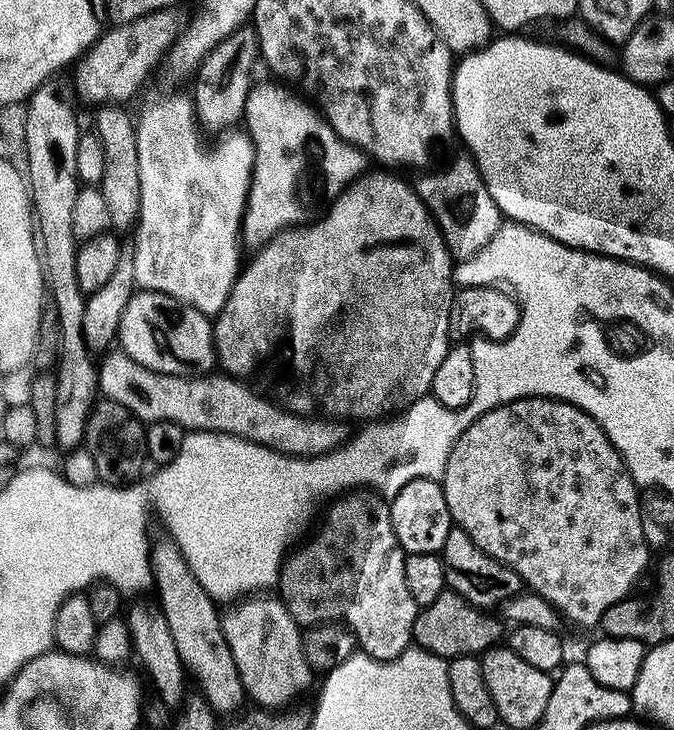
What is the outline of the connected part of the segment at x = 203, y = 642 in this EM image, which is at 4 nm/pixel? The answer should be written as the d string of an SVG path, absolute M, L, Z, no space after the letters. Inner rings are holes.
M163 538L151 545L152 583L155 599L166 618L166 626L170 626L170 635L174 637L174 646L178 646L180 661L185 666L187 675L200 683L199 695L210 705L213 712L239 713L246 704L246 693L242 686L242 678L238 674L238 666L234 666L234 654L230 654L230 646L220 625L222 612L217 601L202 590L202 582L194 578L182 550L170 538Z

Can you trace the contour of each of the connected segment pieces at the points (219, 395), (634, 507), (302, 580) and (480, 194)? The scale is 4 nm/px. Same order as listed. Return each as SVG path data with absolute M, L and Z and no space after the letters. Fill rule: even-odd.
M118 348L101 357L97 372L99 395L118 402L118 406L126 406L126 410L145 425L178 422L178 426L188 432L221 432L237 436L281 452L283 456L324 456L335 448L343 448L350 439L349 425L343 419L291 412L275 399L259 391L251 392L245 381L227 374L162 374L135 362Z
M527 396L479 416L462 434L462 438L454 442L450 458L446 462L442 483L446 494L446 506L450 506L453 525L466 530L466 534L470 534L472 541L486 554L490 554L498 562L517 572L521 581L531 591L552 605L563 619L565 616L576 628L595 629L602 614L606 614L606 610L610 610L614 602L626 600L633 595L635 588L632 587L639 582L640 575L647 568L649 571L648 540L644 537L644 520L640 517L641 493L628 473L628 467L624 465L618 450L614 450L612 443L606 438L602 426L598 426L598 422L594 422L594 418L590 418L587 412L578 406L567 404L565 400L549 400L546 396Z
M352 490L335 497L329 504L332 505L320 532L313 531L303 543L293 547L280 567L279 599L284 601L296 624L343 624L356 637L363 655L372 660L396 660L413 643L412 627L418 609L406 586L406 553L390 522L389 501L379 492Z
M456 158L439 170L428 170L417 176L420 177L414 180L416 193L436 220L453 261L469 260L498 234L502 217L494 198L490 198L490 190L476 169L475 160Z

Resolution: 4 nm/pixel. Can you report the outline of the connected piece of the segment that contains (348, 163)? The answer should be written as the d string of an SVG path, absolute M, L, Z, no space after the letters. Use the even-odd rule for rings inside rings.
M260 82L253 83L252 89L248 91L248 97L246 98L246 106L244 107L244 115L242 117L243 127L246 129L248 137L252 140L252 144L256 148L256 161L254 162L254 170L252 171L252 185L248 191L248 201L244 207L244 222L242 225L242 240L245 245L248 244L252 247L252 250L259 250L264 245L269 244L275 236L284 232L287 228L298 228L301 226L307 226L320 219L329 208L332 207L337 196L348 187L349 184L354 183L365 175L366 157L359 148L355 148L353 144L348 144L342 137L328 125L327 120L320 115L319 111L311 103L305 102L291 87L285 86L280 82L272 82L276 84L260 84Z

